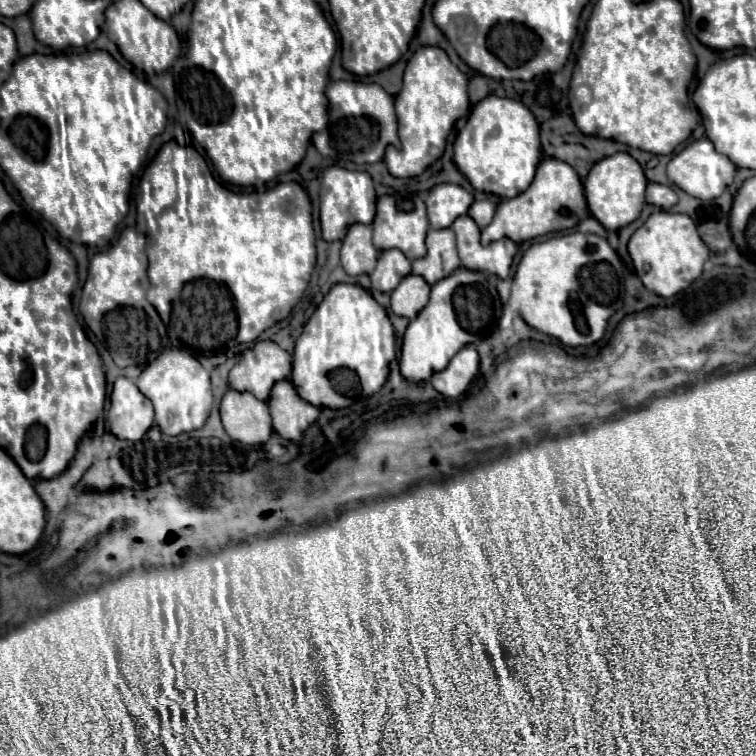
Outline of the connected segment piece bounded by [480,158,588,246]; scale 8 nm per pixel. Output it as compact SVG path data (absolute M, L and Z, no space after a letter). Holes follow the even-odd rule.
M544 158L536 170L536 178L530 184L530 188L516 198L502 200L496 208L494 220L481 230L481 244L488 246L491 242L500 238L510 238L512 242L524 242L532 240L536 236L544 236L550 232L560 232L574 228L584 216L588 214L584 188L574 172L574 168L566 162L560 162L556 158ZM568 174L568 176L562 176Z

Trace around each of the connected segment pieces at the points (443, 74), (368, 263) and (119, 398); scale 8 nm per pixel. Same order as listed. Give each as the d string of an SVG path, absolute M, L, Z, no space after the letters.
M422 46L410 58L404 70L404 84L396 96L396 122L400 146L388 146L384 162L388 172L396 178L420 176L432 162L436 162L446 148L446 138L456 120L470 112L468 80L450 62L446 52L438 46Z
M366 224L350 226L342 242L342 266L350 276L370 274L378 260L378 250L372 244L372 230Z
M118 378L114 382L106 418L114 436L136 442L154 424L152 402L138 390L138 386L130 378Z

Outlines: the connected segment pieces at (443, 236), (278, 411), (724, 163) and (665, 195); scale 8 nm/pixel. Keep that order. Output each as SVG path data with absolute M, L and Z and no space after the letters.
M428 230L428 254L412 262L412 274L422 276L430 286L460 268L452 230Z
M282 380L274 384L268 406L270 406L274 430L282 438L294 442L302 440L304 430L310 424L314 424L320 414L320 408L310 406L308 402L302 402L302 398L298 398L290 380Z
M700 138L692 142L668 162L668 180L678 188L682 188L686 194L700 200L718 198L726 190L726 186L732 184L734 174L736 174L736 166L724 154L716 152L714 144L708 138Z
M650 182L648 188L646 188L646 202L654 204L654 206L658 206L662 210L670 210L678 202L678 196L670 186Z

